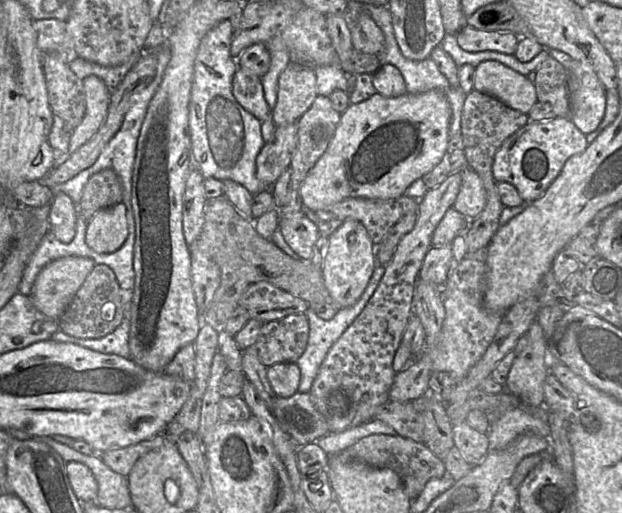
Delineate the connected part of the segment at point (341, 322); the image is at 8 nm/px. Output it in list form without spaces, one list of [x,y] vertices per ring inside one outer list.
[[[376,265],[373,274],[360,298],[357,302],[347,308],[338,310],[337,314],[329,320],[323,320],[317,316],[311,307],[308,307],[305,311],[305,315],[308,319],[309,324],[309,334],[308,342],[304,353],[300,356],[296,362],[301,373],[300,383],[298,386],[298,391],[301,393],[309,392],[315,377],[319,371],[319,368],[325,359],[328,351],[332,345],[339,339],[339,337],[344,333],[344,331],[351,325],[351,323],[356,319],[356,317],[362,312],[367,302],[376,290],[383,274],[385,272],[385,265]]]

